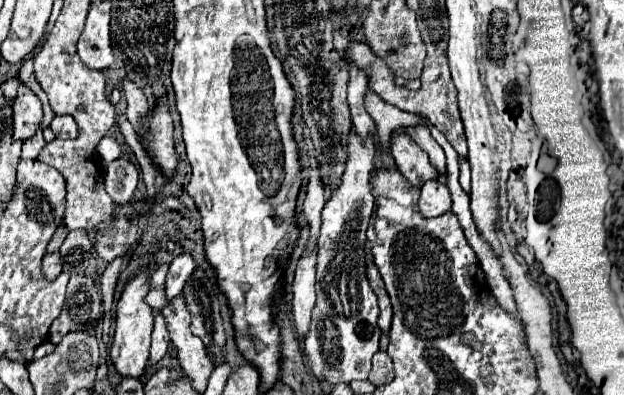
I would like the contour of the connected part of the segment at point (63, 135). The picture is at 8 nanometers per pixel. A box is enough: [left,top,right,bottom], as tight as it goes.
[50,115,78,139]

